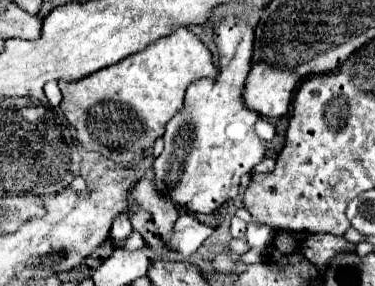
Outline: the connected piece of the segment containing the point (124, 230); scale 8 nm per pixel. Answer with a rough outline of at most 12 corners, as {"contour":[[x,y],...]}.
{"contour":[[119,216],[113,224],[111,238],[125,242],[133,226],[125,216]]}

